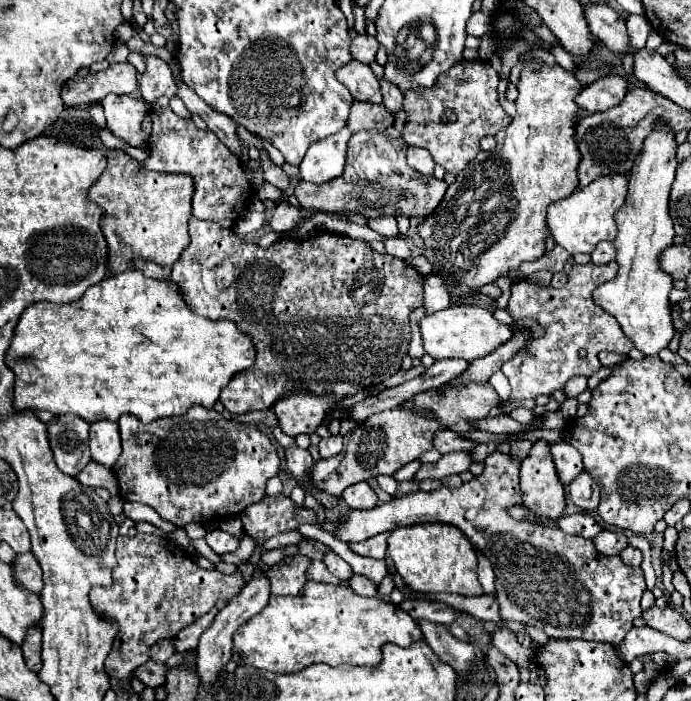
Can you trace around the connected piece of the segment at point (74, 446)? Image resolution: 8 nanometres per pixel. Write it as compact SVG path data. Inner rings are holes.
M59 415L47 423L47 437L57 467L75 477L79 473L79 461L87 451L89 423L77 415Z

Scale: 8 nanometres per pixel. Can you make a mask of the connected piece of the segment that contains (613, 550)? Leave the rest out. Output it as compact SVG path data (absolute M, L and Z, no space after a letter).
M603 529L595 539L593 539L595 547L603 553L603 555L619 555L627 545L629 545L629 539L623 531L609 531L609 529Z

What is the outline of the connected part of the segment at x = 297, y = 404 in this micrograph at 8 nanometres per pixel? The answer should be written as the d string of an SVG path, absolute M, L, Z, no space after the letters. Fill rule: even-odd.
M297 395L283 397L273 405L279 427L285 435L297 437L301 433L311 435L325 419L325 411L333 407L339 399L331 395L331 399L323 399L319 395Z

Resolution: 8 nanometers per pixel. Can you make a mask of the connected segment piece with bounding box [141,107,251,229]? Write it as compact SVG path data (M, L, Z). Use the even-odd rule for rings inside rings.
M171 107L151 109L153 131L149 137L149 159L141 165L151 171L189 173L195 181L193 215L197 219L215 221L225 229L233 227L233 217L243 209L251 197L251 183L245 179L245 171L235 155L217 139L211 131L201 131L191 119L177 117Z

